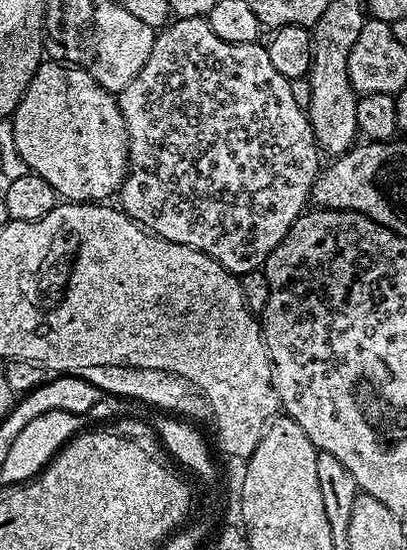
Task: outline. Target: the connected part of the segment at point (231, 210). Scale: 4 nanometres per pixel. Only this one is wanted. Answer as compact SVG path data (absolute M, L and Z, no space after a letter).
M199 16L173 19L167 27L157 31L154 50L138 78L134 78L134 82L130 82L130 86L126 86L118 94L120 109L128 126L129 139L128 177L124 179L124 185L118 193L119 207L131 220L135 220L154 235L206 253L210 259L218 261L227 272L237 277L242 277L247 272L261 271L269 254L283 242L290 226L309 207L312 188L322 168L322 156L312 133L312 123L308 121L308 113L301 102L299 104L296 101L296 92L292 88L295 88L293 81L278 74L278 69L274 62L270 62L270 54L263 43L222 42L222 38L214 34L207 19Z

